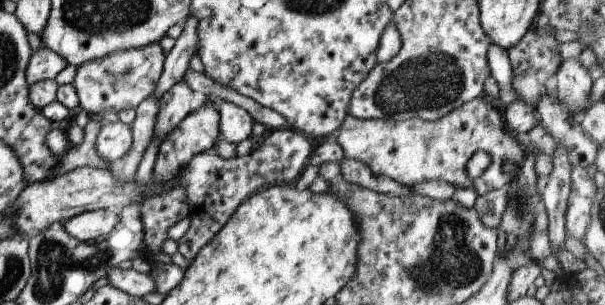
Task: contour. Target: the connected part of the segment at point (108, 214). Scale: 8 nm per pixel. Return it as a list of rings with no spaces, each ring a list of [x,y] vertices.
[[[98,209],[86,211],[62,222],[62,228],[68,236],[80,242],[94,240],[98,236],[106,236],[116,229],[119,218],[118,211],[111,209]]]

